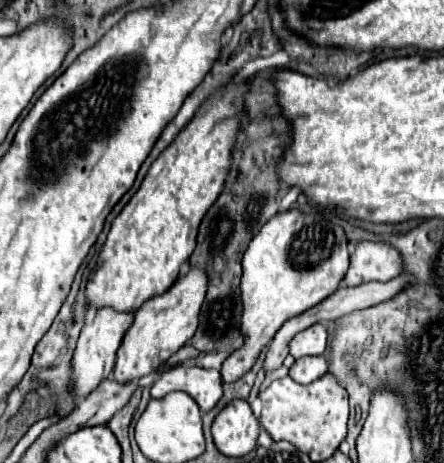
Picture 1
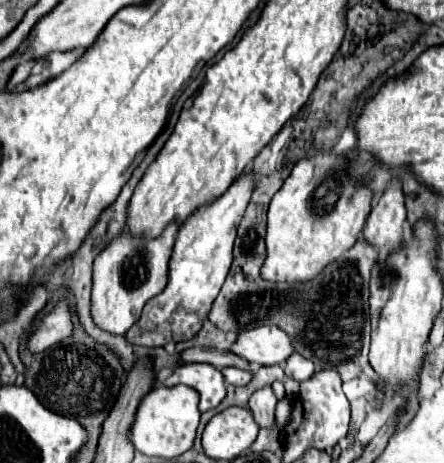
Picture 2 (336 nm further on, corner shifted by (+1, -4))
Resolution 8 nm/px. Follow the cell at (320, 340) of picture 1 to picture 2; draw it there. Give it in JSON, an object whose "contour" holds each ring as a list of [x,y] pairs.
{"contour":[[[259,326],[241,332],[231,350],[237,356],[259,366],[283,364],[295,352],[289,334],[277,326]]]}

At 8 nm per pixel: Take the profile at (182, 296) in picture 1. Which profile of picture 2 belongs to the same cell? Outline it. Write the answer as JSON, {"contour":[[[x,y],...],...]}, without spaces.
{"contour":[[[245,172],[219,198],[219,202],[213,202],[197,210],[179,228],[173,254],[169,260],[169,282],[161,294],[157,294],[145,304],[141,318],[127,330],[125,338],[129,344],[159,348],[169,342],[187,342],[197,336],[197,332],[203,326],[203,318],[211,312],[213,298],[217,298],[227,278],[237,226],[251,198],[251,190],[253,176],[251,172]]]}

